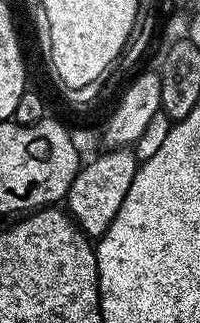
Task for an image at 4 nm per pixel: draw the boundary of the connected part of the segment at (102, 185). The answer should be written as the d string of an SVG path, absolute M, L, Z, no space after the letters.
M114 147L102 152L102 155L95 156L90 163L88 160L77 172L67 196L69 214L73 216L78 227L90 237L107 233L111 221L115 221L115 213L119 213L119 205L123 205L123 197L127 197L127 189L131 189L131 181L135 181L139 166L136 154L129 147Z

